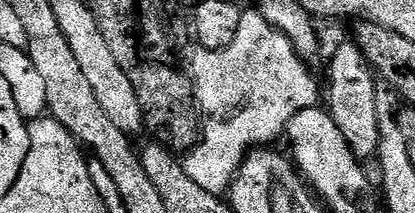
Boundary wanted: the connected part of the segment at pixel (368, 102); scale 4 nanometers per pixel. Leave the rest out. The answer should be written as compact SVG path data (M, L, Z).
M346 41L337 47L333 60L329 63L329 104L327 110L332 115L335 125L339 125L339 133L347 141L347 145L358 160L373 159L377 154L377 146L381 140L379 129L379 113L377 112L377 93L379 83L375 72L370 67L365 55L356 43Z

